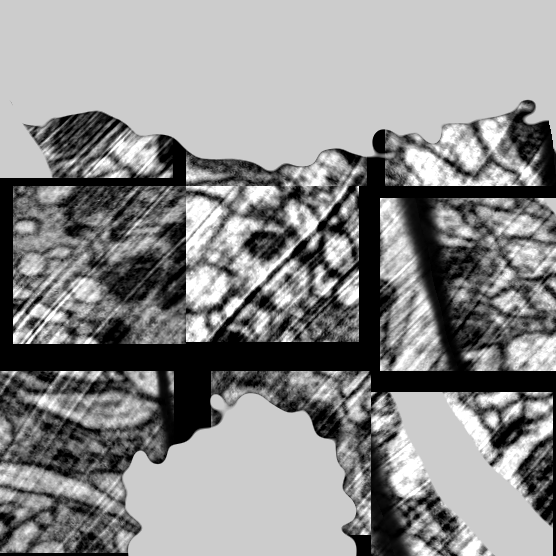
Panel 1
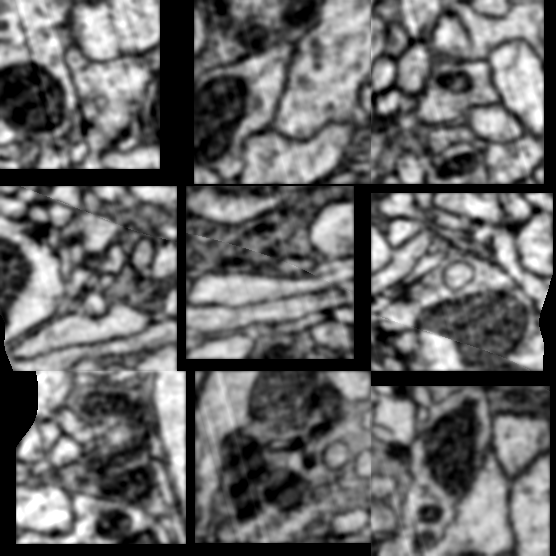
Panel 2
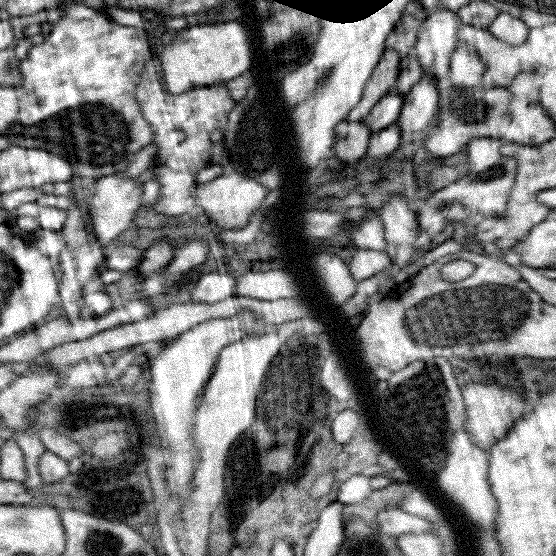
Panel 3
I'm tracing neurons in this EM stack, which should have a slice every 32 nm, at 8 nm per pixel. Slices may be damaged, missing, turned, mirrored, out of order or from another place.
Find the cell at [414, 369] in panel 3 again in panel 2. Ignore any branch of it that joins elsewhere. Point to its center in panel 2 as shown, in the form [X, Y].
[443, 463]

